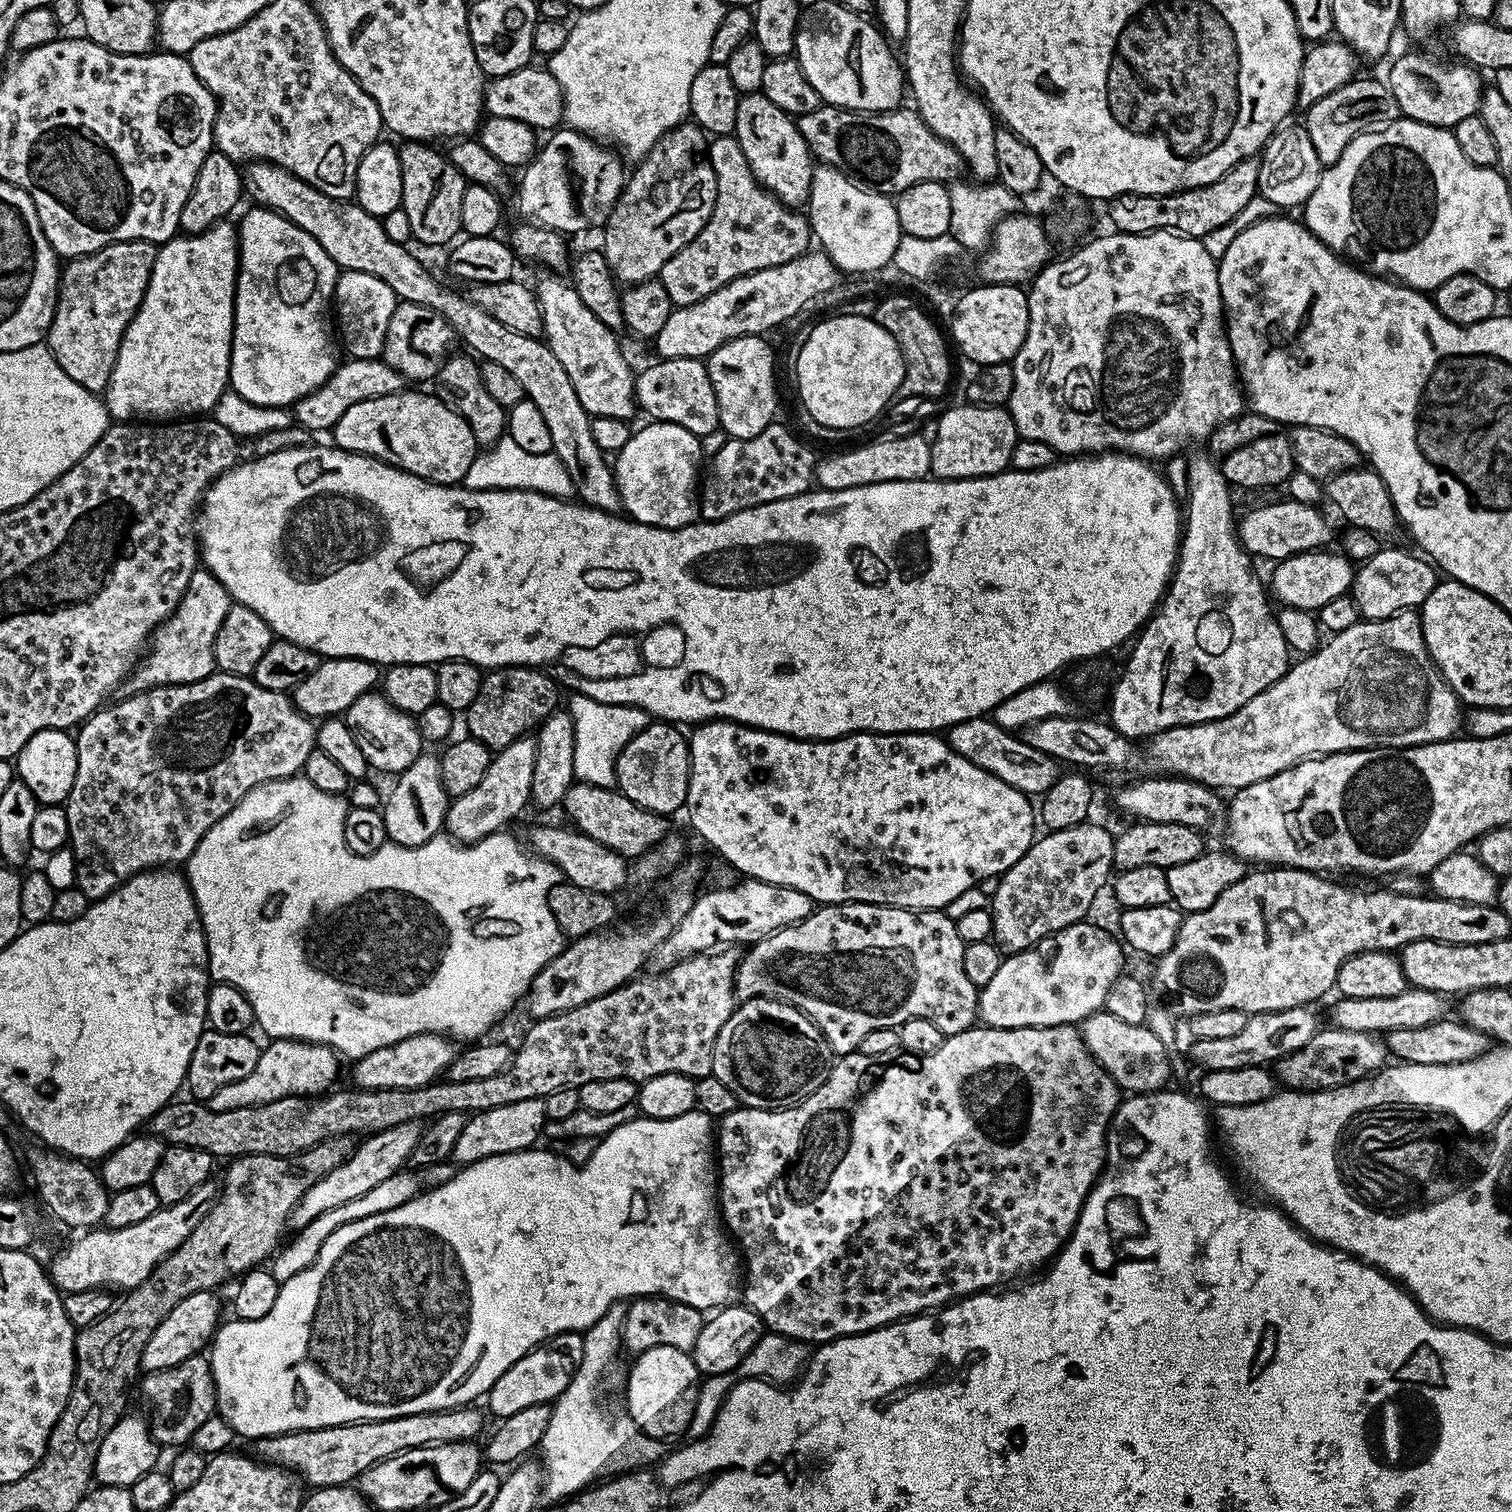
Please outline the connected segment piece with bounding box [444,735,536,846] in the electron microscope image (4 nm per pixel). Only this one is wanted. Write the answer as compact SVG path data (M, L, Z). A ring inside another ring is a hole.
M531 735L522 736L519 740L510 742L510 746L499 749L493 755L490 762L490 770L486 770L486 775L482 777L482 782L478 782L478 786L474 786L474 790L470 790L466 794L455 797L449 803L448 813L444 819L444 828L447 835L453 841L459 842L465 846L469 844L477 844L482 838L486 838L490 834L507 829L508 823L523 810L529 807L532 799L532 778L534 776L534 758L536 757L536 741Z

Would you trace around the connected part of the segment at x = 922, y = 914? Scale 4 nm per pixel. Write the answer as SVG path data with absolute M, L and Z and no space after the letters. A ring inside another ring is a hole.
M826 904L817 907L807 918L797 924L779 928L774 934L756 941L741 955L736 965L736 999L743 1002L755 996L765 996L771 1000L784 1000L795 1006L798 1011L807 1014L820 1027L824 1040L829 1049L837 1057L846 1056L849 1052L859 1049L866 1034L883 1028L899 1029L910 1018L926 1018L942 1030L945 1037L965 1032L977 1023L980 1010L980 994L974 982L966 976L966 969L962 966L964 940L956 929L956 920L944 910L913 910L911 908L887 908L884 904Z

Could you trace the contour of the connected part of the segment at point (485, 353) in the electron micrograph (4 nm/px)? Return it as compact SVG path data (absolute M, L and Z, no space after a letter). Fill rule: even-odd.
M254 160L245 163L242 175L243 191L246 193L247 199L252 199L253 205L281 212L287 220L294 222L294 226L306 230L306 234L310 234L314 238L314 242L318 242L318 246L322 246L322 250L326 250L326 254L330 254L337 269L362 270L362 274L374 274L374 278L382 278L382 282L386 282L386 286L390 286L390 290L394 290L394 294L401 301L414 302L427 308L433 308L447 324L451 324L453 333L459 339L461 336L473 348L471 351L477 357L490 362L498 362L498 366L510 370L510 374L514 374L514 378L518 378L518 382L522 382L525 397L532 400L534 406L538 406L538 410L542 410L542 418L546 418L546 427L550 430L552 453L560 459L562 466L566 466L566 474L570 474L570 482L575 495L589 508L597 508L613 514L621 511L620 491L616 485L613 469L610 467L609 461L608 464L604 461L607 460L606 454L598 446L598 442L594 442L592 417L584 409L582 402L578 402L578 394L574 394L574 382L570 382L570 374L566 374L562 362L558 362L558 358L554 358L554 354L543 339L535 336L523 336L510 330L510 326L502 326L502 322L498 322L498 318L486 314L486 310L482 310L477 304L472 303L467 295L459 296L458 293L443 288L424 269L423 262L414 253L407 252L409 249L405 245L394 242L390 238L390 234L386 234L381 217L366 214L366 210L362 210L360 204L352 200L330 198L326 194L322 194L322 190L302 182L302 178L298 178L293 172L288 172L282 166L272 164L268 160Z

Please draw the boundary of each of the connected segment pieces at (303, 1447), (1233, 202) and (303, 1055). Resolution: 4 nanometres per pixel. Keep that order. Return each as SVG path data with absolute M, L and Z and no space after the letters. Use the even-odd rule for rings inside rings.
M476 1406L452 1408L448 1412L410 1414L389 1420L365 1420L363 1424L339 1424L333 1428L308 1428L305 1432L283 1432L280 1436L261 1436L255 1441L255 1455L261 1461L288 1469L305 1485L317 1488L348 1486L370 1466L399 1452L427 1444L445 1444L477 1439L485 1413Z
M1249 158L1238 162L1214 182L1197 188L1187 188L1185 192L1170 192L1167 196L1127 192L1121 196L1113 196L1107 205L1108 216L1113 224L1111 227L1117 232L1139 236L1144 236L1147 232L1179 232L1182 236L1201 238L1212 230L1226 226L1257 196L1259 169L1259 159Z
M272 1040L263 1045L258 1066L242 1082L230 1082L230 1086L222 1086L218 1094L214 1094L206 1101L209 1108L214 1110L234 1110L257 1104L269 1104L275 1100L281 1100L287 1096L299 1096L301 1098L316 1098L327 1093L333 1087L336 1075L340 1072L341 1057L334 1049L328 1048L325 1044L311 1044L309 1040Z

